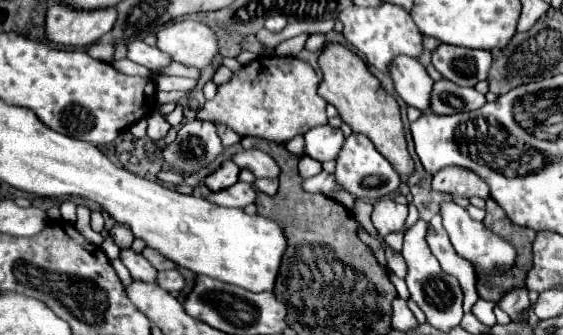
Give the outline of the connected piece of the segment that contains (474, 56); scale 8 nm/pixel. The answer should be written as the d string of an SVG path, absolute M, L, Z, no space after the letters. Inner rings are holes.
M441 44L433 52L431 62L435 70L443 74L443 78L459 86L475 86L477 82L487 78L491 66L491 52Z

